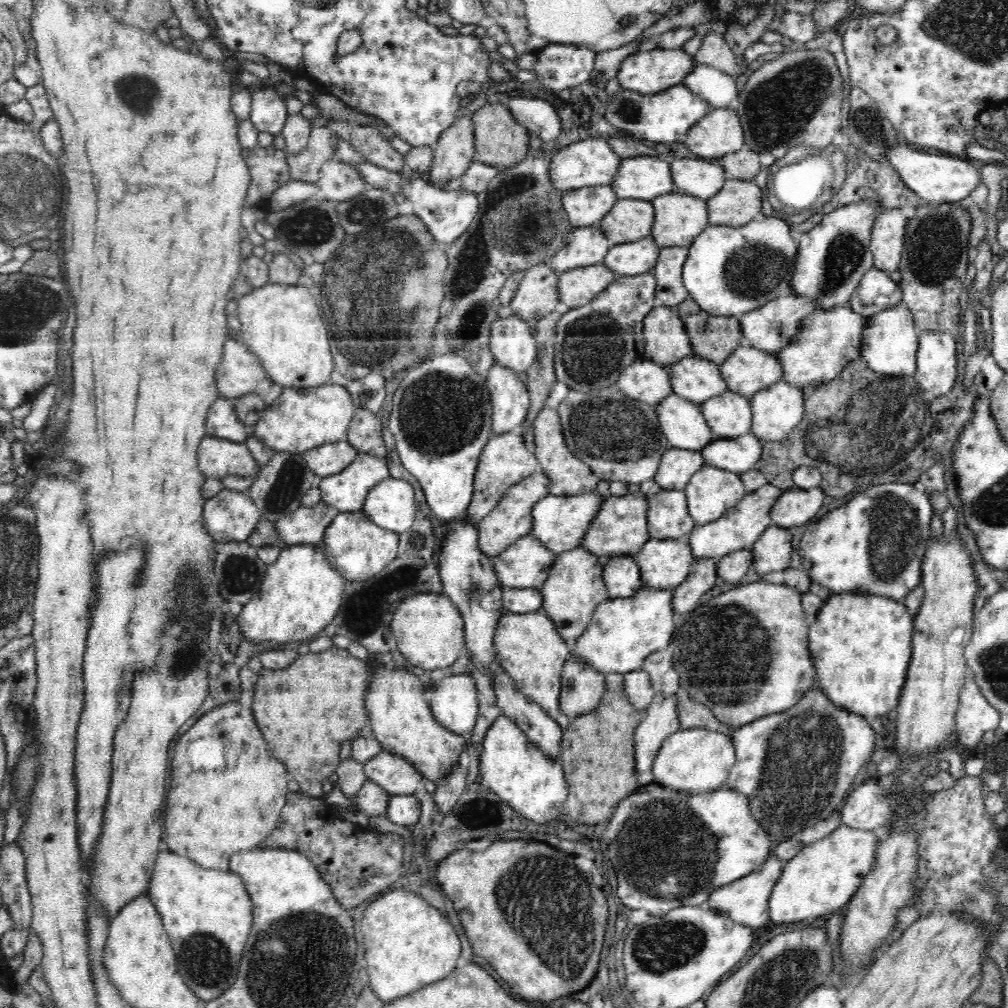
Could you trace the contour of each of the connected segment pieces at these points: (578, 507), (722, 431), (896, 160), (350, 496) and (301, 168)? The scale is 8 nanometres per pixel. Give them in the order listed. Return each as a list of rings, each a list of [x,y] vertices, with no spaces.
[[[596,491],[562,497],[554,495],[546,496],[531,510],[532,528],[529,534],[556,554],[568,552],[568,550],[579,546],[588,525],[591,524],[591,520],[595,517],[598,510],[600,510],[602,502],[604,502],[604,498]]]
[[[724,392],[700,404],[712,439],[734,439],[749,434],[752,428],[752,398]]]
[[[905,142],[891,146],[885,159],[896,169],[904,184],[928,203],[953,203],[960,201],[974,190],[981,181],[978,170],[966,160],[966,157],[948,155],[931,150],[920,151]]]
[[[359,453],[354,462],[338,474],[319,479],[318,487],[321,493],[321,502],[336,509],[339,513],[360,511],[370,489],[388,477],[389,468],[385,458],[378,458],[374,454]]]
[[[326,126],[314,127],[306,148],[298,154],[287,155],[291,180],[317,183],[322,166],[327,161],[336,160],[334,146],[338,138],[339,135]]]

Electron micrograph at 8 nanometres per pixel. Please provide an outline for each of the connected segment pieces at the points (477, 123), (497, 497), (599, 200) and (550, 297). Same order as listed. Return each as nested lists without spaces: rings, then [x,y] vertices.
[[[500,103],[484,105],[473,112],[471,119],[474,125],[475,161],[496,166],[502,170],[515,166],[526,158],[531,134],[529,129],[516,122],[508,106]]]
[[[520,426],[510,433],[492,436],[486,443],[474,477],[472,502],[458,519],[467,519],[467,522],[479,525],[480,520],[494,510],[511,486],[540,470],[535,453],[527,449],[523,436],[523,429]]]
[[[610,185],[571,189],[561,201],[572,228],[597,225],[618,200]]]
[[[546,262],[535,269],[526,269],[520,286],[515,290],[512,300],[505,308],[501,309],[501,314],[515,314],[533,326],[536,320],[555,310],[559,301],[558,279],[559,275]]]

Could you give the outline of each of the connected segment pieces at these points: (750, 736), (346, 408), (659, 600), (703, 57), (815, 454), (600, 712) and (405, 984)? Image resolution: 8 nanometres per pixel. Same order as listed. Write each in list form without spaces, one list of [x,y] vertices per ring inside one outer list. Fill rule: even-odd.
[[[816,685],[790,709],[731,731],[736,762],[724,786],[746,796],[752,817],[766,833],[800,833],[841,809],[863,777],[863,766],[874,754],[876,742],[869,721],[834,705]],[[798,754],[808,754],[810,760],[798,760]]]
[[[338,384],[312,389],[285,388],[274,403],[268,404],[260,421],[249,427],[249,434],[274,452],[305,453],[317,446],[346,439],[354,408],[348,390]]]
[[[640,588],[630,598],[609,598],[596,606],[592,620],[586,630],[576,639],[576,649],[571,656],[577,656],[589,664],[594,670],[607,675],[608,673],[627,673],[643,668],[643,662],[649,654],[663,648],[670,648],[672,634],[675,630],[675,610],[672,606],[673,589],[652,590]]]
[[[712,32],[704,36],[694,58],[698,63],[719,68],[730,76],[740,76],[747,67],[740,65],[732,53],[729,44],[724,41],[724,34]]]
[[[862,360],[848,362],[838,379],[805,389],[805,408],[800,424],[783,440],[764,442],[761,457],[754,468],[766,475],[768,484],[784,491],[795,487],[792,474],[800,466],[816,468],[822,475],[819,487],[828,496],[828,506],[824,506],[824,510],[836,510],[836,506],[844,506],[844,498],[848,498],[848,494],[866,490],[866,486],[872,484],[872,478],[904,460],[908,452],[924,440],[923,436],[931,433],[934,420],[928,418],[928,402],[924,401],[928,401],[928,392],[918,388],[914,376],[880,375],[869,370]]]
[[[623,692],[603,694],[595,709],[566,728],[559,748],[560,760],[570,790],[568,812],[578,824],[607,821],[616,806],[638,788],[638,774],[634,764],[634,730],[640,724],[636,710]]]
[[[394,888],[379,896],[366,908],[358,928],[363,934],[369,987],[382,1002],[392,1002],[424,986],[439,982],[456,968],[456,960],[460,956],[460,942],[456,931],[448,922],[447,914],[432,909],[432,906],[418,893]]]

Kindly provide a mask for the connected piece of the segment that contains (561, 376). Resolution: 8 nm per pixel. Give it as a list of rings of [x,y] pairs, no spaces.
[[[652,271],[633,277],[616,275],[611,285],[599,292],[590,302],[563,314],[556,326],[553,342],[557,381],[564,382],[577,392],[604,390],[615,385],[620,374],[632,363],[646,360],[643,318],[655,307],[656,285]]]

